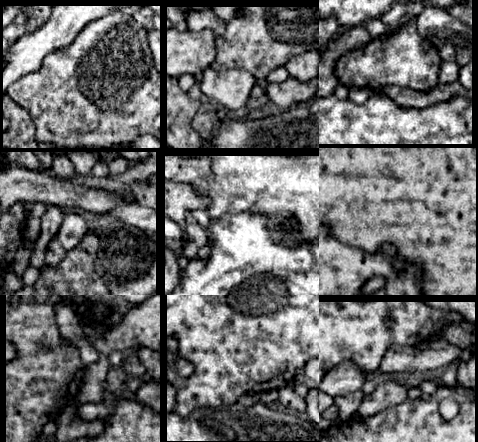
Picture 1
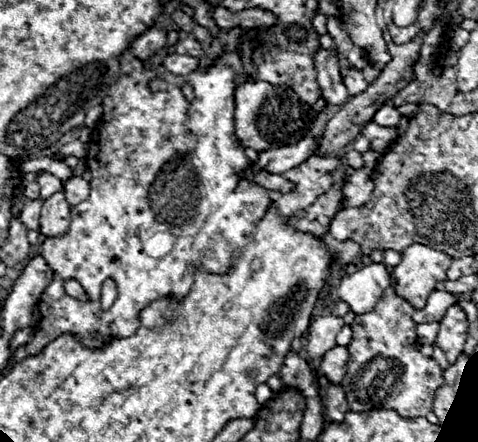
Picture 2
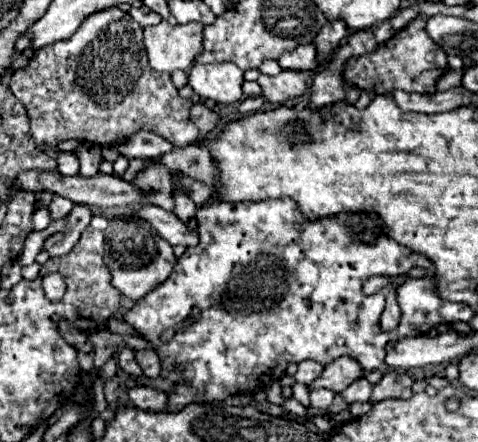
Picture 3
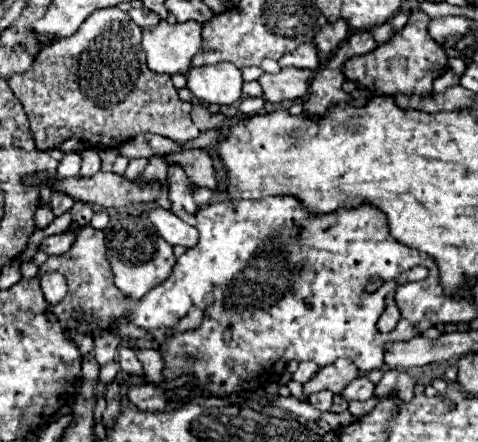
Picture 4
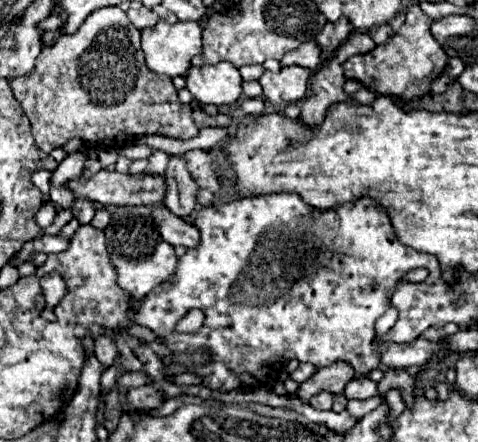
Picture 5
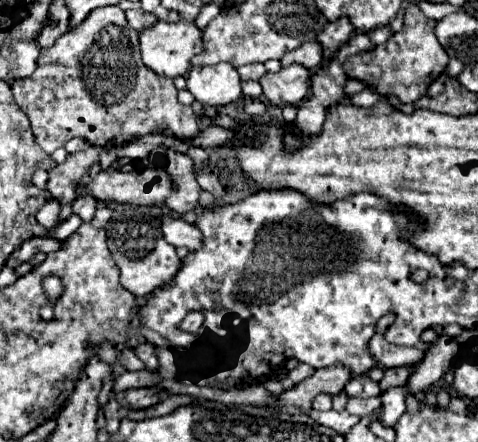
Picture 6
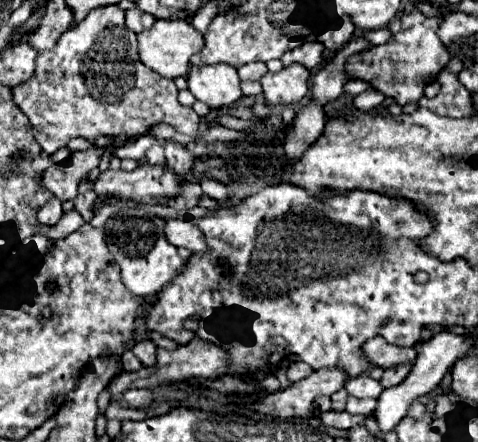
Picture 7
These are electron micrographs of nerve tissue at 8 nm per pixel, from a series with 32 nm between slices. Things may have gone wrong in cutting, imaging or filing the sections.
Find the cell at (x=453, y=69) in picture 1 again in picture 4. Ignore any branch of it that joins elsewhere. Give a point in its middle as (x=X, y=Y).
(x=449, y=80)

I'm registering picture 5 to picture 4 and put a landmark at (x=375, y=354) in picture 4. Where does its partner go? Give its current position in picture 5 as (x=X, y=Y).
(x=375, y=354)

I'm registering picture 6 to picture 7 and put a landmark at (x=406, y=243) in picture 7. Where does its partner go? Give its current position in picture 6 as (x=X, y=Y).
(x=406, y=243)

